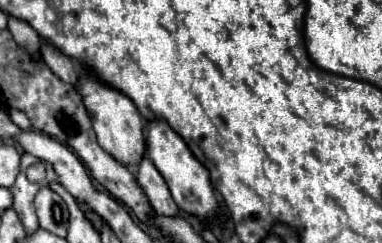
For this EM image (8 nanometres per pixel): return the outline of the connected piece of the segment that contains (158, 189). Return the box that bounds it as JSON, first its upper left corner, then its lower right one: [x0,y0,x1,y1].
[137,159,179,217]

